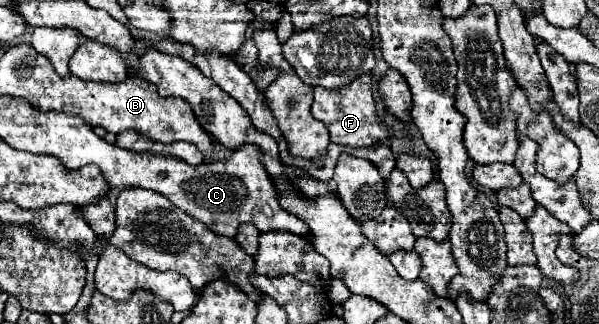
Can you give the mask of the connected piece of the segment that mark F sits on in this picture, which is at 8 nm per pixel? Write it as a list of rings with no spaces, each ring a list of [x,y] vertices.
[[[361,74],[347,86],[327,90],[327,88],[313,88],[315,100],[311,104],[313,118],[321,120],[329,128],[331,142],[359,148],[359,146],[375,146],[377,142],[391,138],[391,128],[379,118],[375,102],[373,102],[373,76]]]

